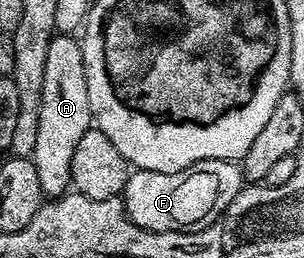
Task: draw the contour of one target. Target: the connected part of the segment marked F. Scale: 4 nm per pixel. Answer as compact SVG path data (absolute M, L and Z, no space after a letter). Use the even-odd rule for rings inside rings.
M211 158L169 174L133 169L128 175L128 183L124 185L122 197L128 219L144 230L190 232L206 228L220 219L241 188L241 167L226 158Z

